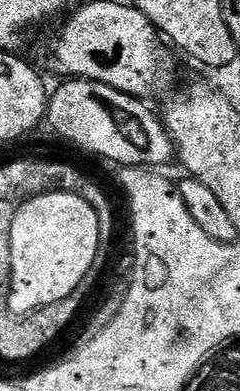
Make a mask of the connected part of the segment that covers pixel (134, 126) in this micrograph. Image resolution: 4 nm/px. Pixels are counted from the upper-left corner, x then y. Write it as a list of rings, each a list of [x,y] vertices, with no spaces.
[[[67,78],[62,81],[59,89],[50,93],[47,101],[46,123],[63,140],[76,144],[83,152],[92,152],[95,156],[104,156],[115,164],[123,166],[159,166],[176,159],[175,143],[167,132],[162,119],[151,108],[146,108],[144,101],[138,96],[130,96],[121,90],[113,90],[113,86],[102,84],[96,80],[80,80]]]

